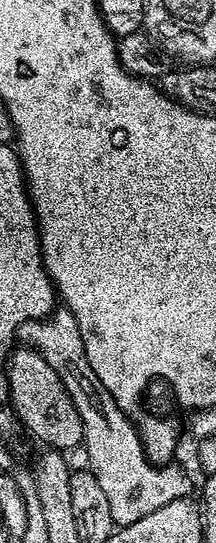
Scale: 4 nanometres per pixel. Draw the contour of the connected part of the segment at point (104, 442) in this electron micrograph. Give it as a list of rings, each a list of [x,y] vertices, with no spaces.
[[[56,308],[43,318],[28,318],[17,328],[16,336],[58,372],[58,380],[62,380],[70,400],[74,400],[80,417],[82,451],[88,457],[87,469],[103,488],[110,503],[110,516],[117,527],[134,524],[134,520],[142,520],[142,516],[150,516],[150,512],[158,512],[158,508],[166,508],[166,504],[193,493],[192,482],[182,467],[157,464],[146,456],[137,423],[118,408],[114,396],[110,396],[110,392],[102,388],[102,380],[94,376],[90,360],[86,360],[82,332],[78,332],[78,320],[74,320],[69,310]]]

